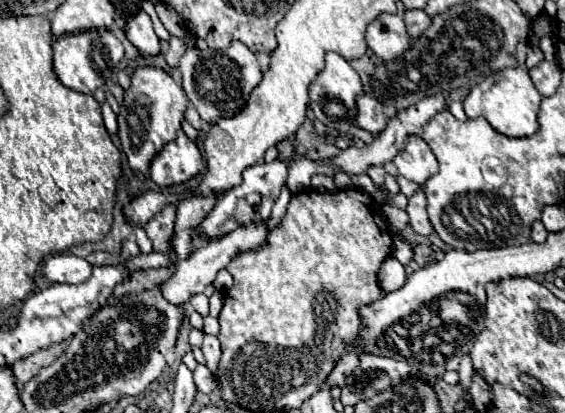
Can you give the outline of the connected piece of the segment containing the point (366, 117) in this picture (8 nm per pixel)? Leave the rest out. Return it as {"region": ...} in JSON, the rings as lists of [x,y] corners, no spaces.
{"region":[[[359,95],[357,99],[357,107],[359,107],[359,117],[357,117],[357,125],[371,131],[373,135],[381,133],[387,125],[387,115],[385,115],[385,105],[371,97],[371,95]]]}

